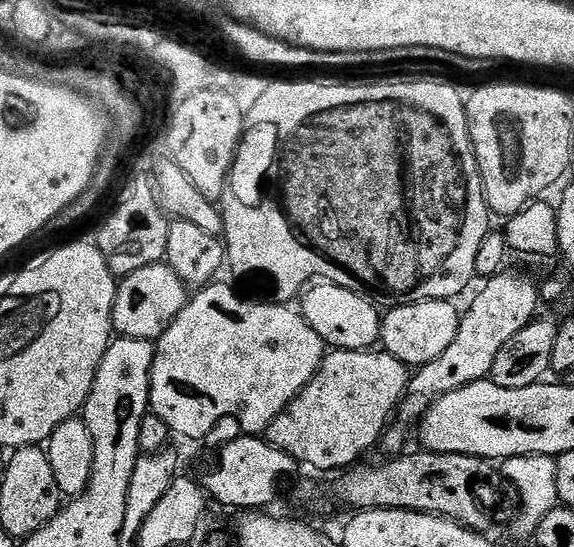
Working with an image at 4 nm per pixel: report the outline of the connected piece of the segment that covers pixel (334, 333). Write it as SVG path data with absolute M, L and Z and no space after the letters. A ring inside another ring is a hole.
M316 282L303 293L298 308L329 349L367 352L380 344L381 309L362 292L346 290L337 284Z

